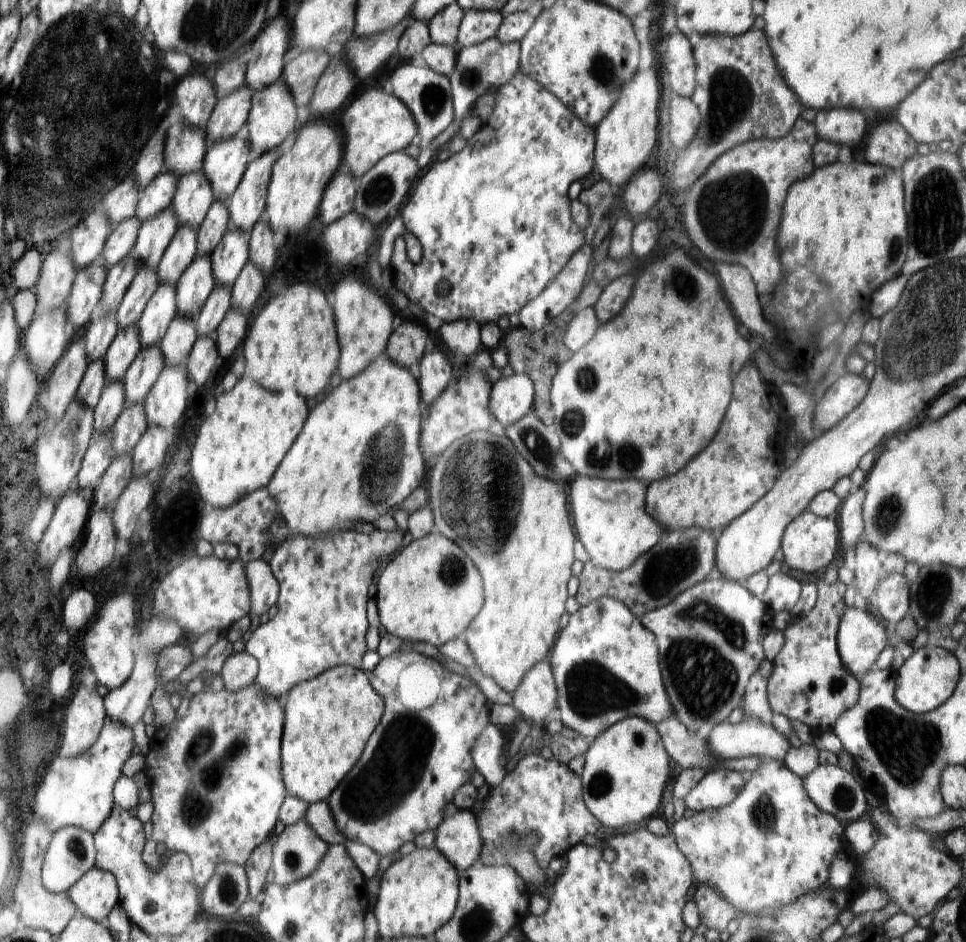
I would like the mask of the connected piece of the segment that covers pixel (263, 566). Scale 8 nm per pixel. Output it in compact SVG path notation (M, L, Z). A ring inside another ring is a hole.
M256 559L244 565L246 578L252 594L252 614L250 618L259 616L266 618L266 612L270 610L276 598L280 598L280 583L276 582L273 570L263 559Z

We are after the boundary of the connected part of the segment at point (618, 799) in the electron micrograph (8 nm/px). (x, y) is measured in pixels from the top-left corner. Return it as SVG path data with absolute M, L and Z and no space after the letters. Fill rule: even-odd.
M626 717L599 734L585 754L582 772L582 798L590 812L610 828L638 824L654 817L668 780L665 743L652 722Z

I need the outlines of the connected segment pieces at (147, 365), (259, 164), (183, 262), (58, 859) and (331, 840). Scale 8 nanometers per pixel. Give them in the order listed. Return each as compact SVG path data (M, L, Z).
M161 346L142 349L124 379L127 406L145 404L165 368L166 356Z
M268 150L264 154L251 157L242 182L238 184L234 196L229 200L232 226L242 230L246 238L250 238L254 224L266 210L268 186L277 157L276 150Z
M188 224L181 226L172 246L166 251L162 266L157 270L158 276L161 276L161 284L172 284L172 286L180 284L184 272L194 264L200 250L198 234L199 230Z
M66 826L60 830L56 830L54 840L48 849L45 866L43 870L43 879L46 888L54 894L62 894L68 892L77 885L90 872L96 868L96 842L94 842L94 834L84 830L84 828L76 828L76 826Z
M328 801L310 804L308 810L306 810L305 819L313 827L318 838L321 838L322 842L326 842L329 846L344 845L344 842L347 842L346 836L340 834L338 826L336 826L336 821L334 816L332 816L332 810L330 810Z

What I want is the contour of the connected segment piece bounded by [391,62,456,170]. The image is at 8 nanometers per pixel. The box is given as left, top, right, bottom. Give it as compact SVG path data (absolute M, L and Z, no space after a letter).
M400 64L392 74L391 84L393 93L400 102L409 107L410 112L417 121L420 153L418 155L418 167L426 170L428 164L434 160L436 152L436 138L442 134L452 124L456 118L453 110L452 84L449 77L438 74L435 70L430 70L429 66L415 66Z

